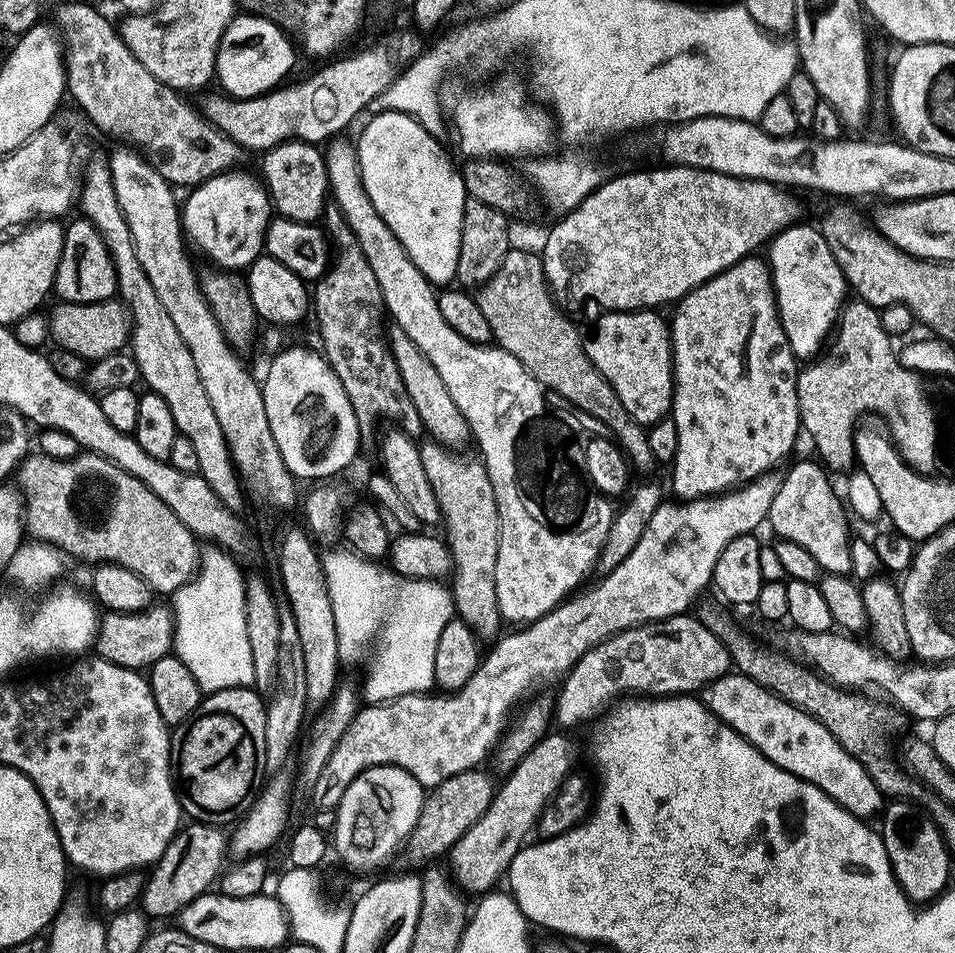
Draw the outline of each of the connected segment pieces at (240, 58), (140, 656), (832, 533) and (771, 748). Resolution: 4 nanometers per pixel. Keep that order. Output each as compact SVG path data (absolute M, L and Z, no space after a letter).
M237 17L223 38L217 58L217 81L229 97L249 100L276 90L294 68L293 41L283 29L264 17Z
M151 607L140 614L105 613L98 629L96 646L99 657L112 665L132 671L148 670L162 658L173 655L176 622L171 607Z
M819 463L816 464L796 464L789 470L788 477L785 475L781 479L778 498L774 498L774 506L770 510L767 523L770 528L772 524L781 541L804 547L825 573L851 577L852 546L850 535L848 536L850 516L841 493L839 496L828 481L829 473Z
M729 674L708 685L706 689L706 700L715 714L726 726L734 729L746 742L750 742L774 766L794 774L799 780L810 782L818 786L835 804L842 806L850 814L857 816L859 820L871 821L871 816L879 817L886 807L885 793L881 792L879 784L870 778L870 774L846 749L841 746L840 741L830 734L830 730L822 722L818 722L813 716L808 715L801 708L795 708L791 702L784 700L781 696L771 692L769 688L763 688L758 682L754 682L749 676Z

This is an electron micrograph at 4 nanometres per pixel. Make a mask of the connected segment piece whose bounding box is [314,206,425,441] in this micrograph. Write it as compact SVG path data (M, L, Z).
M325 208L322 227L328 233L331 243L340 247L340 257L337 260L335 257L328 275L315 285L314 320L316 316L320 340L324 343L323 355L336 372L354 406L361 437L365 441L374 439L376 427L383 420L389 420L392 426L399 426L413 438L423 437L424 423L420 421L414 402L410 402L410 394L392 353L386 328L384 332L385 305L377 275L371 270L358 238L351 232L340 208Z

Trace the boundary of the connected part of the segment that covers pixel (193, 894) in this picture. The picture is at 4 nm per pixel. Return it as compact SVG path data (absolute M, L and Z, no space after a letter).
M199 822L190 826L192 827L185 827L172 841L166 854L149 875L146 891L141 897L140 908L150 920L177 917L186 906L207 895L225 869L224 860L228 858L230 850L229 839L226 834L225 836L223 834L225 831L215 825Z

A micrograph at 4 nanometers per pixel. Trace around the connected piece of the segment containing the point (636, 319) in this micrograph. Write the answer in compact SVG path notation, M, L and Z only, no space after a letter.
M656 310L642 312L610 312L601 315L595 321L592 333L587 333L584 349L594 362L594 366L602 374L606 382L618 394L622 406L626 406L626 414L634 418L641 428L648 430L652 425L669 419L672 411L672 395L676 393L676 378L672 366L672 330L667 319L660 317Z

